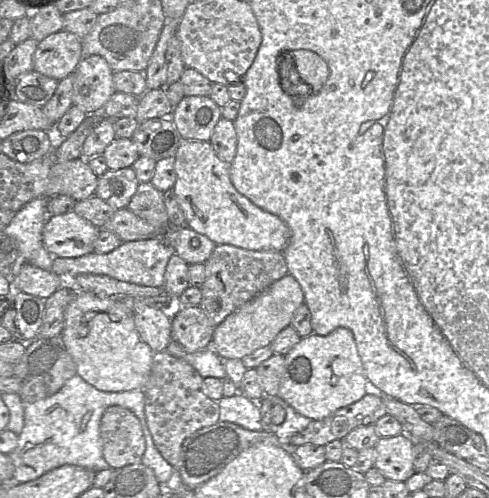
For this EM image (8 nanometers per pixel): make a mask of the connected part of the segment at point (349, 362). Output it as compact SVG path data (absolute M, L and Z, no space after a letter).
M338 327L328 335L313 332L284 357L284 373L277 396L307 418L322 420L371 392L355 337L348 328Z

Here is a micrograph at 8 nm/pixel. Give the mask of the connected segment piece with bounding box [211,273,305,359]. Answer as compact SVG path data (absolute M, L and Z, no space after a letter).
M288 273L217 325L211 347L224 359L242 359L257 349L270 345L278 333L291 324L295 310L304 301L301 285L294 276Z

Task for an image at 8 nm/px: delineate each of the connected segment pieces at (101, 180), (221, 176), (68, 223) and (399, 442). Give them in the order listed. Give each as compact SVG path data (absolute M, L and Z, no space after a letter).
M132 167L107 170L103 175L98 176L95 196L114 209L123 209L128 206L139 184Z
M181 139L175 154L177 201L185 215L186 226L206 235L216 245L282 252L289 241L290 230L278 216L267 212L241 194L231 182L230 163L221 160L210 141Z
M74 211L49 217L44 224L44 248L53 256L79 257L94 250L100 228Z
M406 434L380 438L375 445L377 458L374 467L388 480L406 482L414 473L418 447Z

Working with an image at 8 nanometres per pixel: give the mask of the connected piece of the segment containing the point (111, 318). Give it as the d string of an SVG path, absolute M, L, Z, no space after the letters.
M78 291L65 310L65 324L60 335L76 364L77 374L96 389L124 392L145 387L155 353L141 339L133 310L116 297Z

